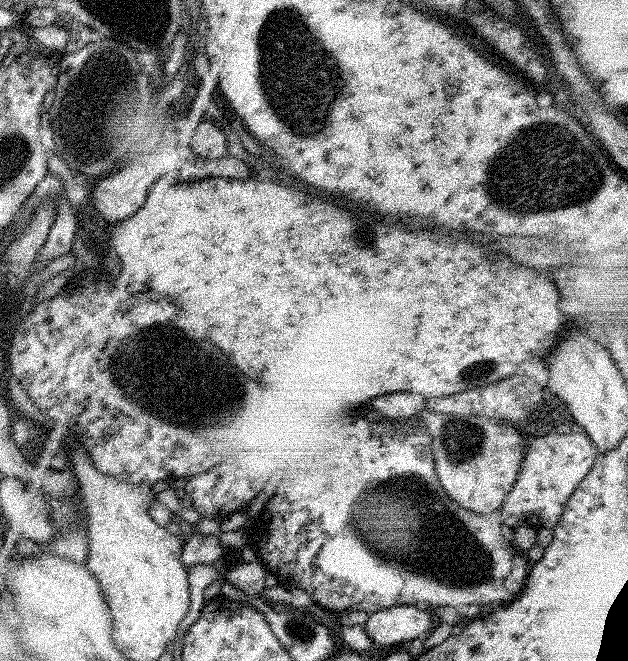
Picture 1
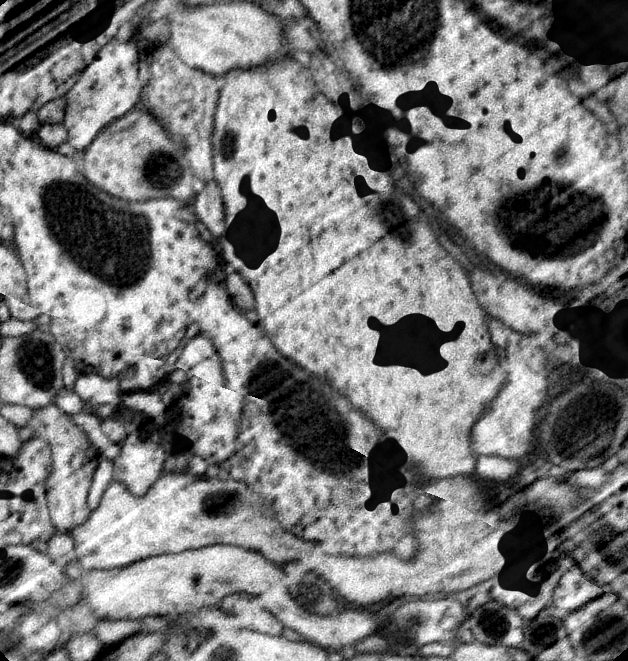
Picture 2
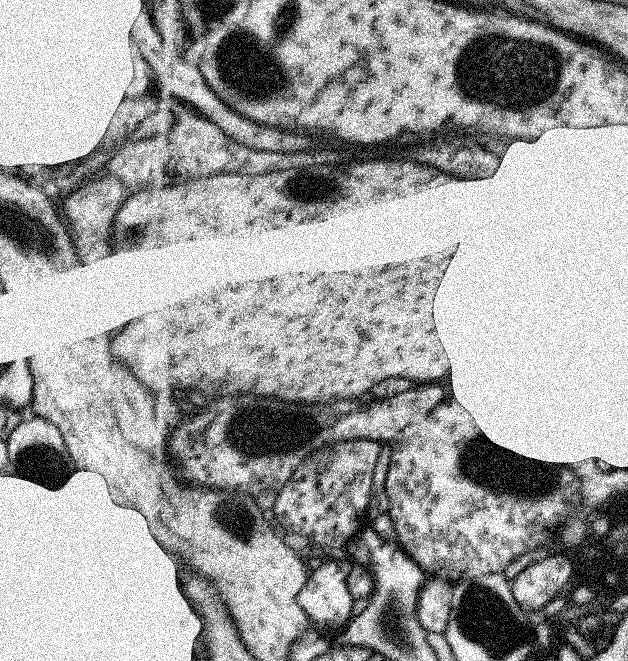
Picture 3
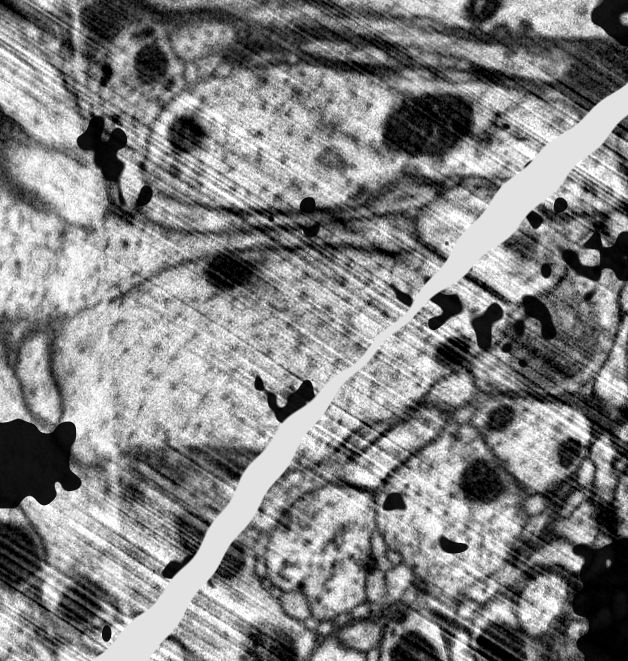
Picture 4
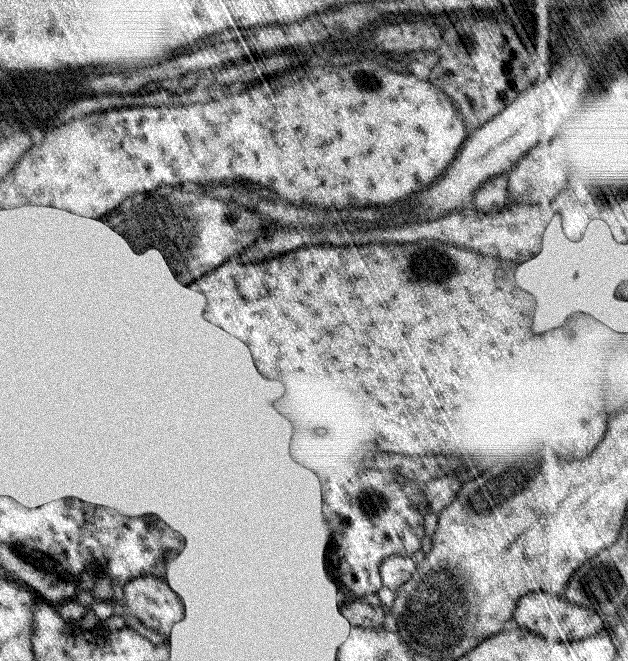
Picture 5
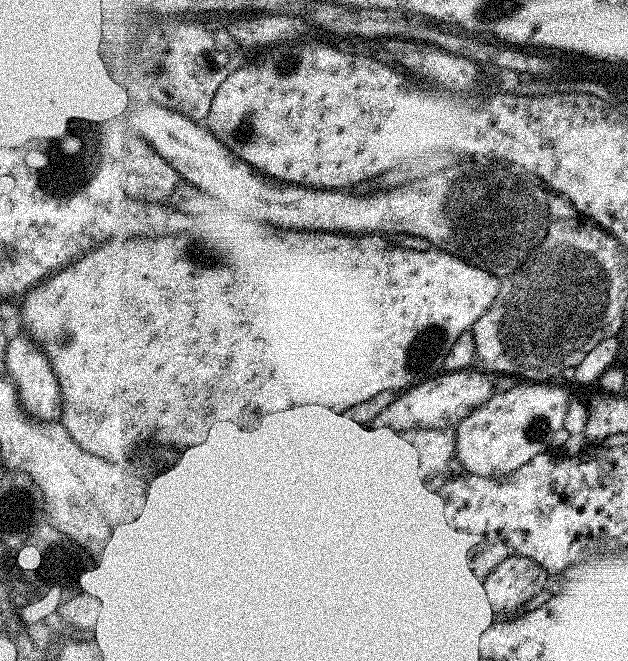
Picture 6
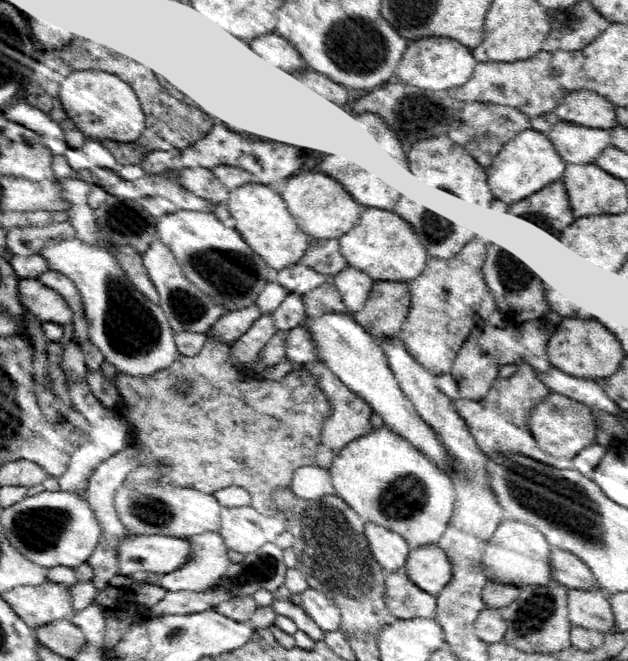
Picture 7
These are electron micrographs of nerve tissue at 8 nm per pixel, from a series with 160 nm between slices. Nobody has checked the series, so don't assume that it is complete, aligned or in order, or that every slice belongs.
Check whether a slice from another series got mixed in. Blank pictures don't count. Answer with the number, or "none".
7

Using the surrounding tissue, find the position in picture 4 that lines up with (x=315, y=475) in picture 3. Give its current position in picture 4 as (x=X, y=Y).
(x=303, y=532)

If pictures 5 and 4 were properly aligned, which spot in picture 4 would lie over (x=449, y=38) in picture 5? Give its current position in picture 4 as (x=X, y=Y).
(x=173, y=58)

